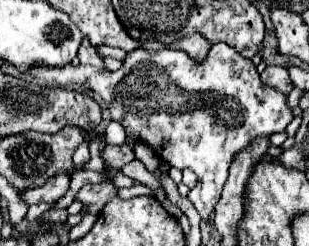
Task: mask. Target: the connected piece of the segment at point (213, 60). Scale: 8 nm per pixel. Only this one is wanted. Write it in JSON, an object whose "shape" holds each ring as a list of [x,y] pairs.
{"shape":[[[214,44],[210,54],[202,64],[196,64],[182,50],[170,48],[138,48],[130,52],[118,72],[98,70],[92,66],[74,66],[66,64],[62,68],[50,66],[30,66],[30,76],[46,80],[50,86],[82,86],[88,84],[108,106],[112,120],[122,122],[128,132],[126,144],[134,148],[134,140],[146,142],[162,162],[168,162],[176,168],[190,168],[198,176],[196,188],[188,194],[190,202],[200,212],[202,220],[208,220],[214,212],[214,206],[220,198],[222,186],[228,178],[228,168],[238,150],[250,144],[256,136],[268,136],[274,132],[284,132],[292,122],[292,110],[288,106],[286,94],[262,84],[256,66],[248,58],[240,58],[238,52],[226,44]]]}

